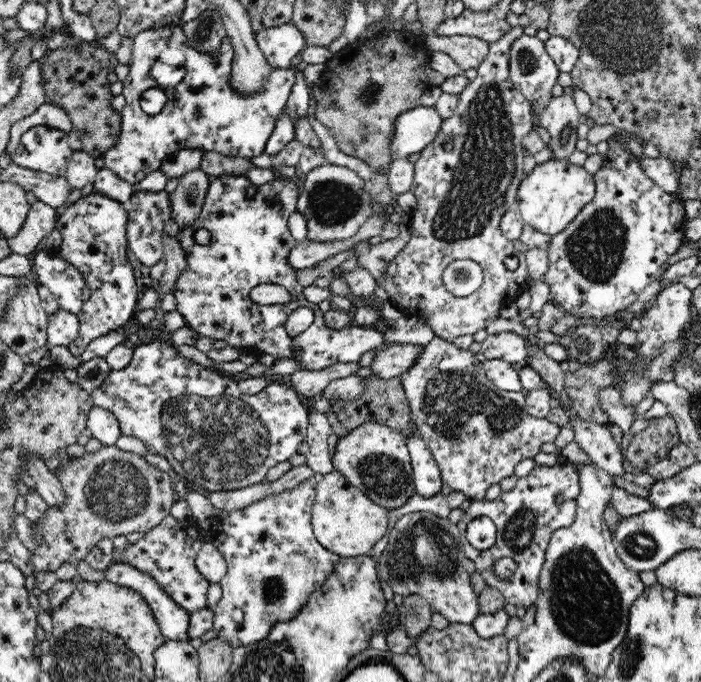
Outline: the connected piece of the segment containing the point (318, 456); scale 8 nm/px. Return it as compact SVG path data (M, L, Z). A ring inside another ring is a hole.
M311 409L306 437L309 451L305 455L304 464L308 465L317 477L333 471L328 445L328 436L332 432L332 426L325 414Z

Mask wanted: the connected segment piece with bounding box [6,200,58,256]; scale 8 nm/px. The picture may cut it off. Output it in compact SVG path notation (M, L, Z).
M36 200L31 204L25 223L14 238L7 238L6 243L12 253L31 256L43 244L44 236L54 230L57 223L57 208Z

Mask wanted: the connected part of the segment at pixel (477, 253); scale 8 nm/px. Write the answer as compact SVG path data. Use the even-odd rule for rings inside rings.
M514 27L509 33L506 33L502 38L499 38L496 42L489 44L488 56L480 63L477 68L477 77L468 83L468 86L459 94L459 101L454 116L442 121L438 134L434 136L435 140L428 144L421 152L420 157L415 162L415 173L413 176L413 183L410 191L413 192L416 198L416 207L412 210L410 216L407 217L408 227L410 227L410 236L406 240L406 246L394 256L387 266L387 273L385 274L384 288L388 296L393 300L394 306L398 306L399 310L404 313L404 316L418 316L424 319L436 333L436 337L442 338L447 342L452 343L456 338L462 336L462 334L476 334L478 330L484 330L487 326L490 326L491 322L494 322L500 317L500 310L502 308L512 304L513 301L522 294L525 290L528 290L528 271L527 266L524 263L518 265L514 270L506 268L504 265L504 259L508 256L515 254L512 241L503 235L500 228L500 221L502 216L506 214L507 210L514 208L516 202L518 186L522 182L522 178L525 177L522 163L525 157L525 153L521 146L523 138L532 130L532 110L531 104L526 100L526 97L516 88L514 88L508 72L508 58L510 58L510 44L514 42L515 38L518 38L524 34L522 27ZM458 259L470 259L482 267L484 273L481 286L474 293L466 295L464 297L456 297L446 288L443 284L443 270L454 261Z

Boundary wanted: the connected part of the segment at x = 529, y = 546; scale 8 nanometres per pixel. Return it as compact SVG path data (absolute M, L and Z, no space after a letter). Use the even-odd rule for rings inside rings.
M561 462L554 466L536 464L534 469L524 478L519 478L514 490L503 492L497 500L482 499L471 501L464 511L462 518L457 522L460 529L461 541L466 558L474 562L478 571L491 587L496 587L508 604L527 609L537 599L541 568L545 561L545 552L550 539L558 529L569 527L576 518L576 498L580 491L578 471L576 465L570 462ZM557 494L564 495L562 504L554 499ZM486 516L496 525L496 542L492 548L474 550L467 539L467 524L475 518ZM510 557L516 563L517 569L510 580L502 581L494 575L490 566L498 558Z

